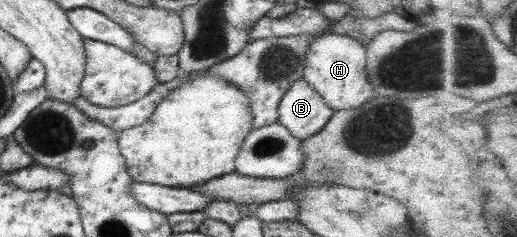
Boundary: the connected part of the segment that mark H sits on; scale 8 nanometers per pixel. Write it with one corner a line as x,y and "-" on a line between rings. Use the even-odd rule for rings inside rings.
322,33
313,38
312,44
305,49
303,60
302,79
304,79
323,99
324,102
334,111
348,110
359,107
370,98
375,97
375,92
367,83
365,73
365,47
354,37
334,33

